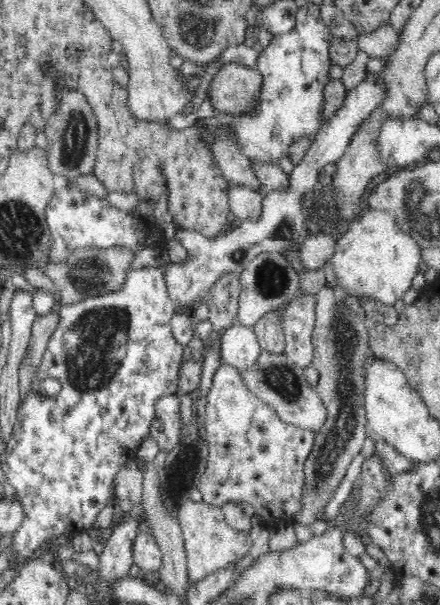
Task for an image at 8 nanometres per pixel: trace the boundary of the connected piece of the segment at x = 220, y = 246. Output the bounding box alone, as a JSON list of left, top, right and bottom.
[164,50,384,311]

